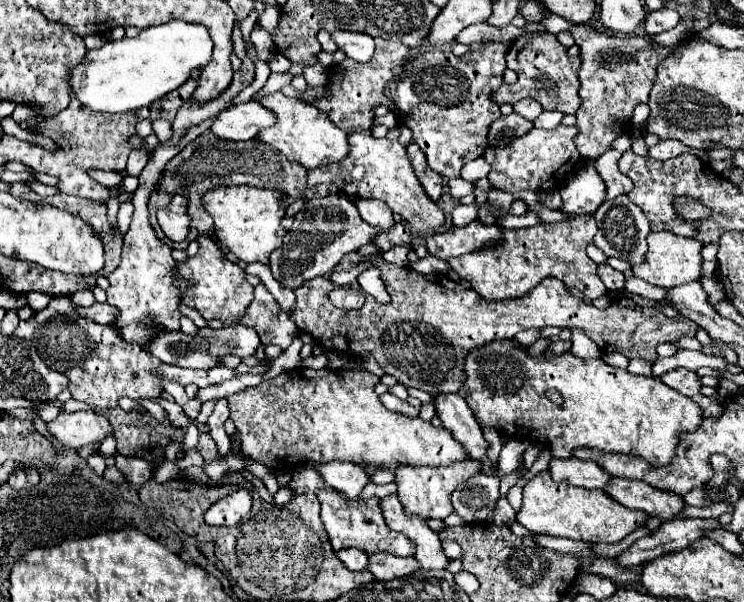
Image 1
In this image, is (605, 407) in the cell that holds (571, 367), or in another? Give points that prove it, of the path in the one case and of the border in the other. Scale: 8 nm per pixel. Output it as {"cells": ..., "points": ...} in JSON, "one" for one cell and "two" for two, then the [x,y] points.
{"cells":"one","points":[[586,385]]}

